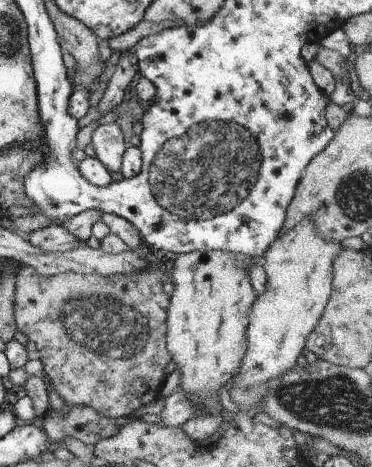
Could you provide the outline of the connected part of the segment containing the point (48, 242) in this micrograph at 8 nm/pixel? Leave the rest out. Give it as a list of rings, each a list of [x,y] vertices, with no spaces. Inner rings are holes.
[[[60,225],[33,228],[30,234],[23,237],[31,246],[45,252],[59,251],[64,253],[81,248],[83,244],[85,245],[79,238],[75,238]]]

